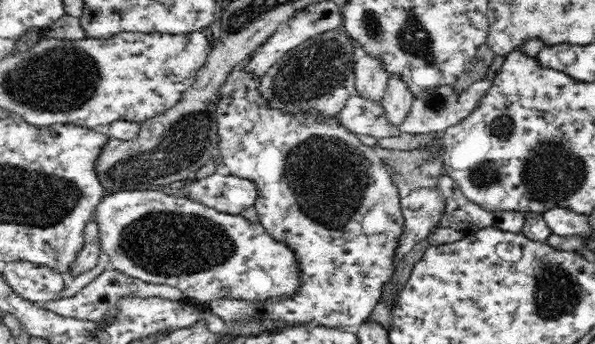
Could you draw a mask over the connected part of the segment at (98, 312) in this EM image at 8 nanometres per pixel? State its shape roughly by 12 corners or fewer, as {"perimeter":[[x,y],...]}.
{"perimeter":[[108,268],[74,296],[40,306],[63,317],[107,319],[121,295],[177,300],[173,286]]}

